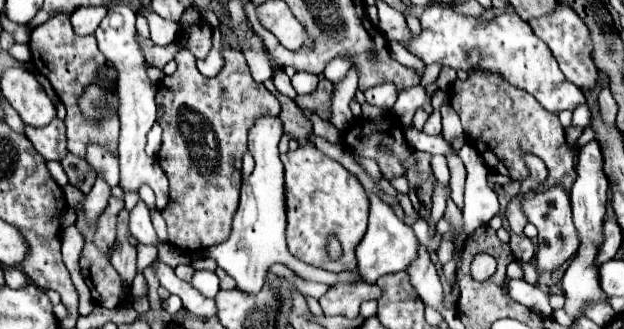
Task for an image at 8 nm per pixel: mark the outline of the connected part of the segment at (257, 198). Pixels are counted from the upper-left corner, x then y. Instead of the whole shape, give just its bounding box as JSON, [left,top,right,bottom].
[206,116,340,294]

